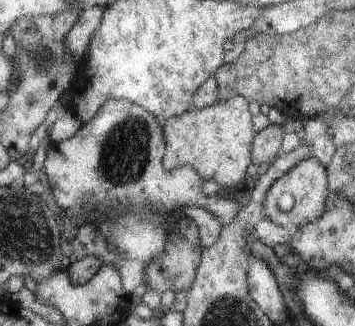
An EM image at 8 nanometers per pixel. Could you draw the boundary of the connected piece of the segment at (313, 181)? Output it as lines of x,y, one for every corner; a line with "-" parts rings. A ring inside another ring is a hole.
307,157
302,159
302,161
298,161
292,169
288,169
282,174
282,177
278,177
276,181
272,182
266,195
263,197
261,211
263,217
269,219
272,223
293,230
305,223
316,221
324,213
326,195
328,195
328,191
326,191
325,167
322,167
316,158
-
284,192
292,195
292,199
294,199
294,205
288,211
280,211
276,205
276,200

